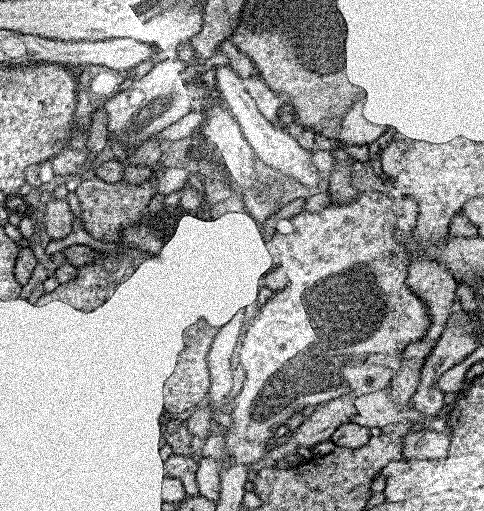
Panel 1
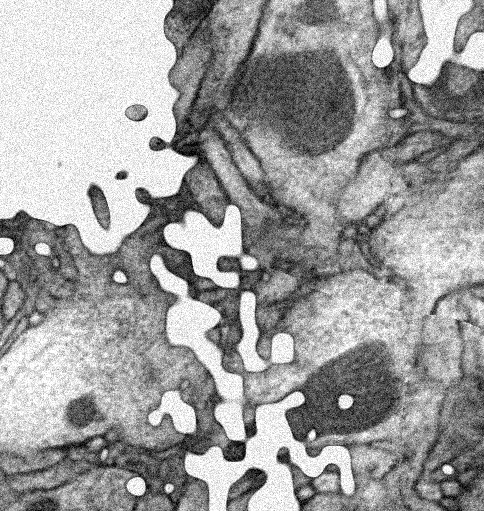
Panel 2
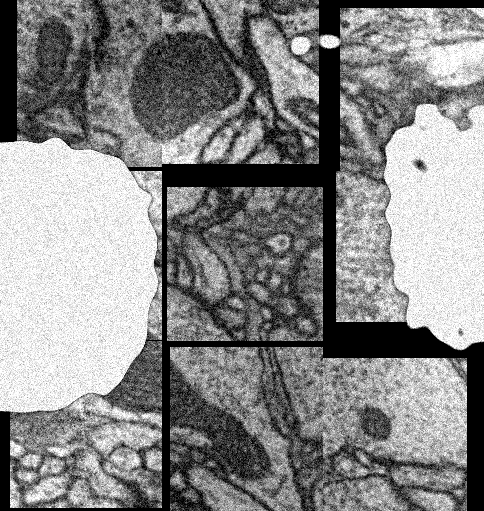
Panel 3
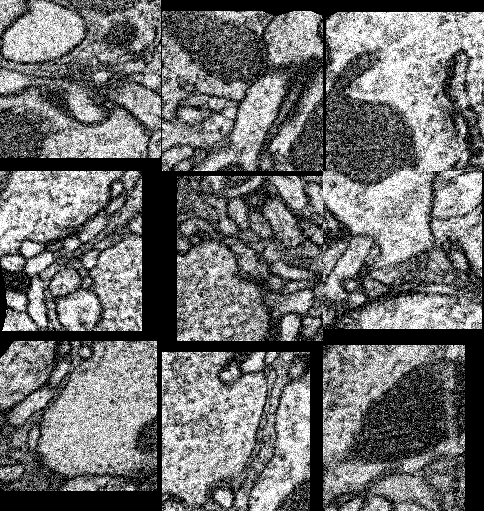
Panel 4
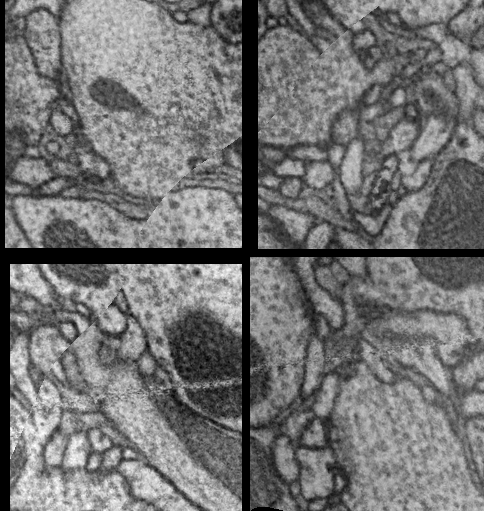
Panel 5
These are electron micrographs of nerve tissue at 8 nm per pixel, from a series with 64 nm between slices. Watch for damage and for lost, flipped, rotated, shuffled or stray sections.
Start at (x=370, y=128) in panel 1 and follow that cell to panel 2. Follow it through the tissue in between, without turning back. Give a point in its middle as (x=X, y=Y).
(x=377, y=181)

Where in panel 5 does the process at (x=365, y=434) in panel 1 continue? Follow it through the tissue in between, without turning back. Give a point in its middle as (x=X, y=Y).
(x=111, y=320)

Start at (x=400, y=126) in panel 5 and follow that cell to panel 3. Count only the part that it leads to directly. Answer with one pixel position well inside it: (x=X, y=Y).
(x=268, y=193)

